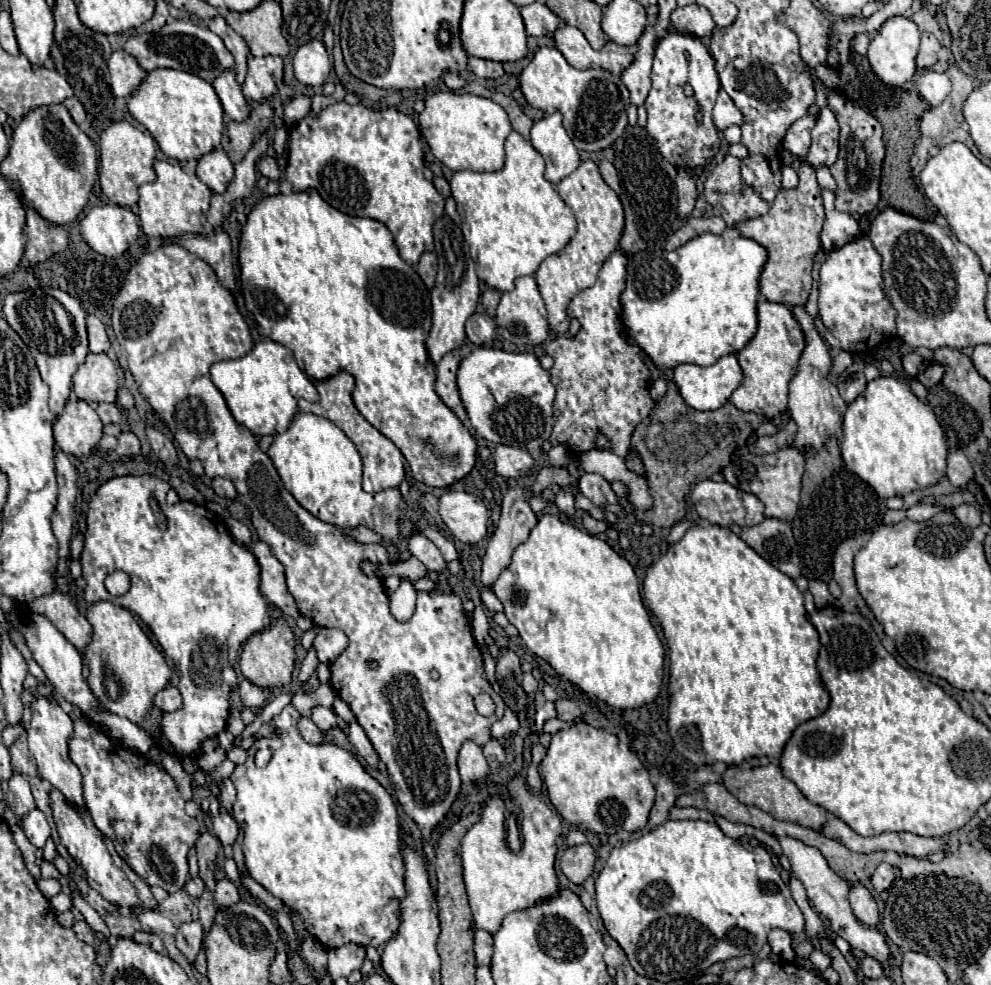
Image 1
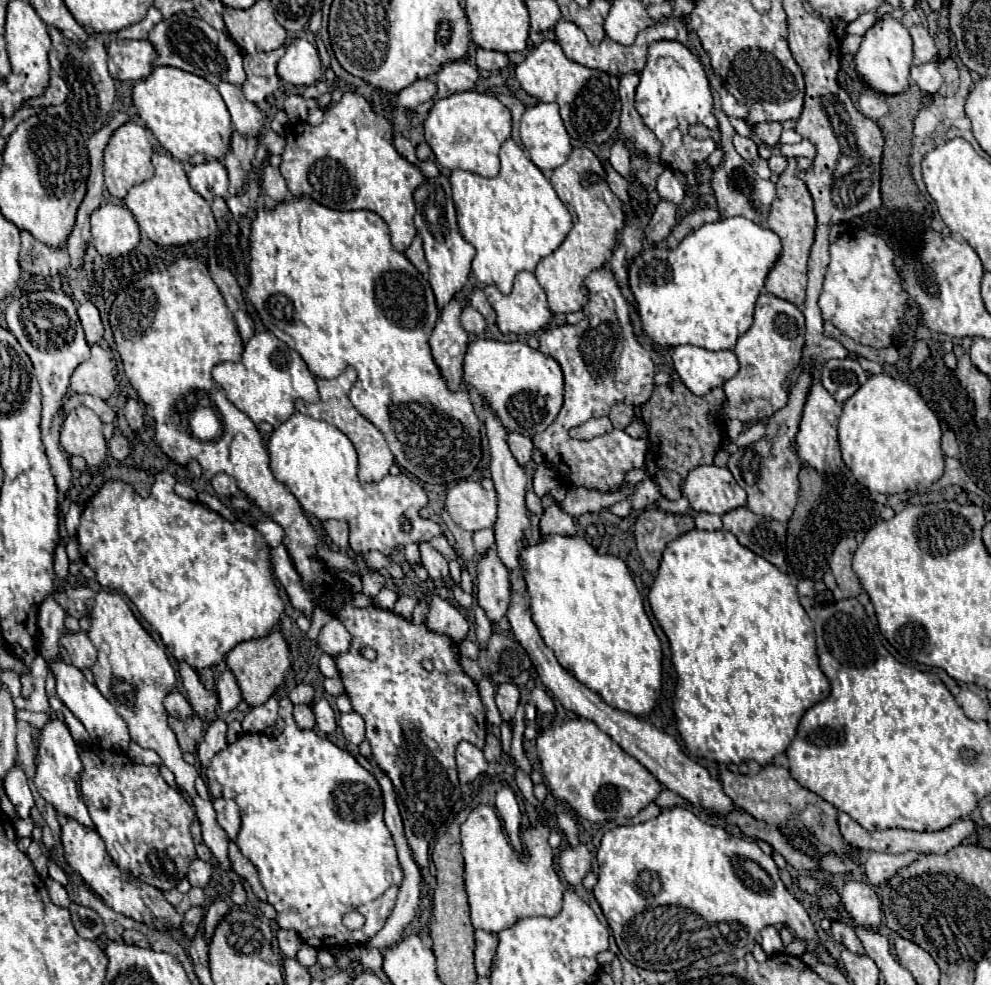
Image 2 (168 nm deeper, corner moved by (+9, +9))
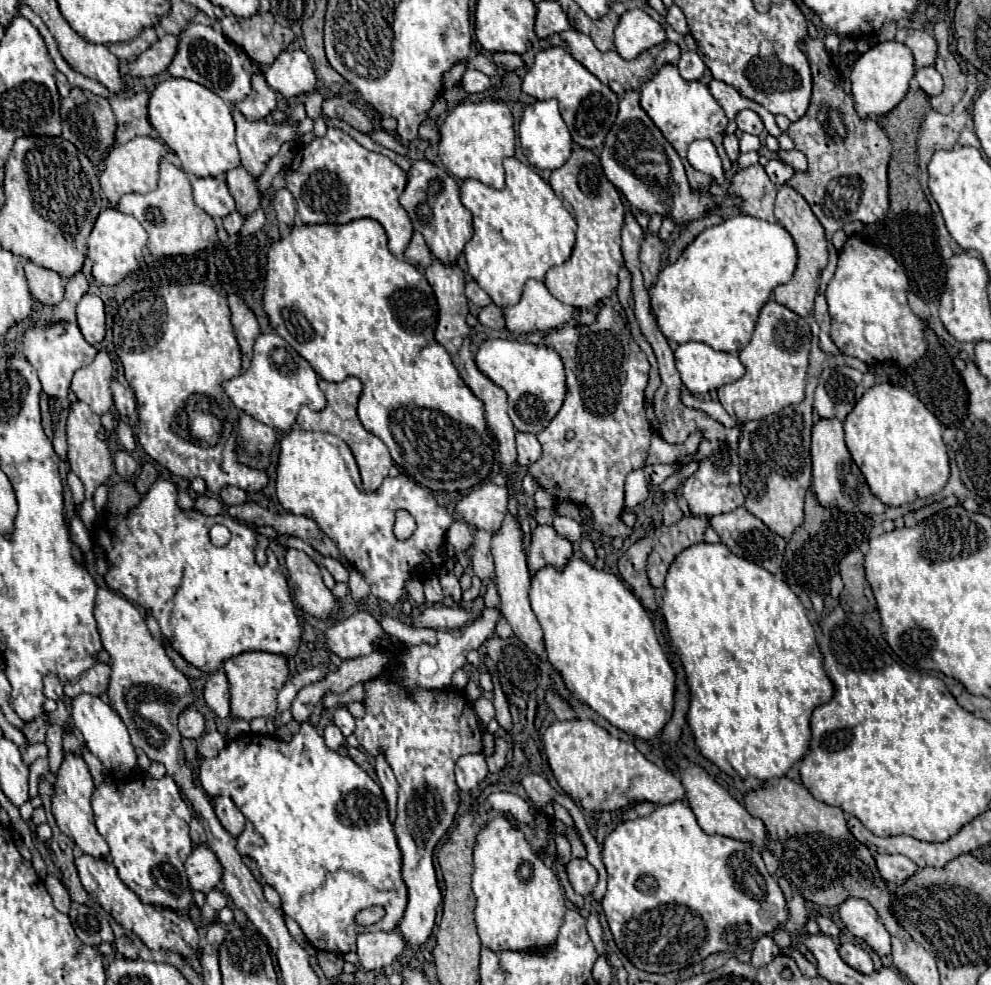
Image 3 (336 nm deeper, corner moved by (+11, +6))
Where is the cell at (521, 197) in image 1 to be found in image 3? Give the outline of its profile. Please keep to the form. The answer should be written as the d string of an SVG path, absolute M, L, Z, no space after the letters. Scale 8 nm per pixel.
M517 158L505 162L505 190L465 180L461 200L473 212L473 238L465 244L469 274L499 308L515 306L527 280L543 280L551 266L569 258L575 246L575 218L563 208L551 186Z

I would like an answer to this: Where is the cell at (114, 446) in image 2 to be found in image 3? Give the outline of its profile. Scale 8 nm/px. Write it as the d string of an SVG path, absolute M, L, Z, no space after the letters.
M119 450L117 454L115 454L115 470L117 470L117 474L121 476L121 478L133 478L135 476L135 472L137 472L137 462L125 452L125 450Z

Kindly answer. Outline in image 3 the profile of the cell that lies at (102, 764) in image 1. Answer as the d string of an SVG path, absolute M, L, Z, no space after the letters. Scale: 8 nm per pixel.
M109 778L103 784L97 784L93 792L93 812L97 830L111 848L111 860L119 878L141 898L141 902L187 912L193 904L193 894L183 864L193 850L189 838L193 812L173 778L137 778L133 782Z

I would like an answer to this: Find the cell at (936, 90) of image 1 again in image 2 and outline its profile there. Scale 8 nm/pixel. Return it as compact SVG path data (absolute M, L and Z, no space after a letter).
M929 61L929 63L923 63L919 67L911 67L911 79L917 83L917 87L923 91L923 93L937 93L939 87L943 85L943 77L937 69L937 63L935 61Z

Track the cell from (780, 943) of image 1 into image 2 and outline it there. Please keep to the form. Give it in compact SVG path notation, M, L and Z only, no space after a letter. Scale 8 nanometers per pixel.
M769 925L769 927L765 927L763 931L761 931L761 947L765 949L765 953L767 955L773 955L773 953L783 953L785 951L785 947L783 947L783 943L781 943L781 937L779 937L779 931L773 927L773 925Z

